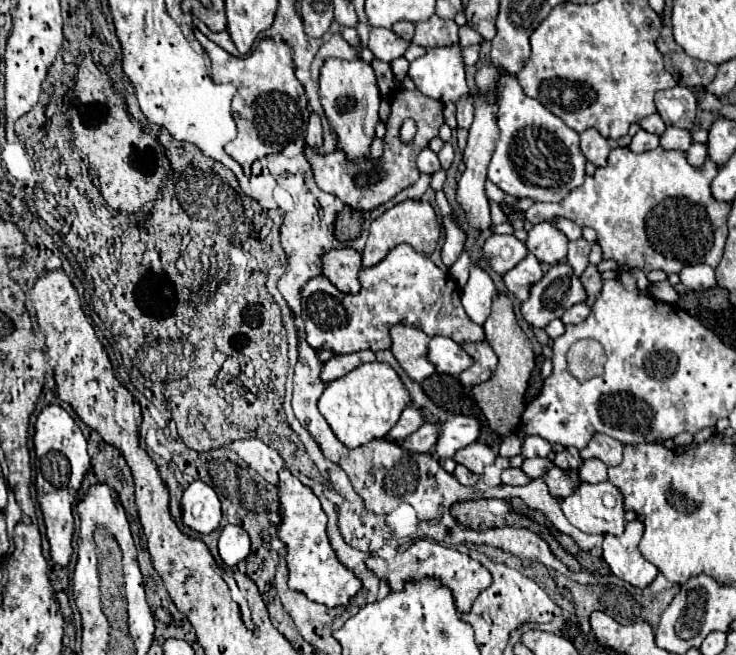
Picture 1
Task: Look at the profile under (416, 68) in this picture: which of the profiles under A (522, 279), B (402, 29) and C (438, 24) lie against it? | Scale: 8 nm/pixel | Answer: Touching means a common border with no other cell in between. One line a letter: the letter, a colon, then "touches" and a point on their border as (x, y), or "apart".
A: apart
B: apart
C: touches (442, 45)

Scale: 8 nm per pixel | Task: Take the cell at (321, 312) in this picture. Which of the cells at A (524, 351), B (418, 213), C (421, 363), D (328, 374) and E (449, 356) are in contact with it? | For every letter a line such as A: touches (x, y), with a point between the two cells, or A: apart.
A: touches (484, 332)
B: touches (392, 249)
C: touches (406, 324)
D: touches (356, 351)
E: touches (448, 336)

